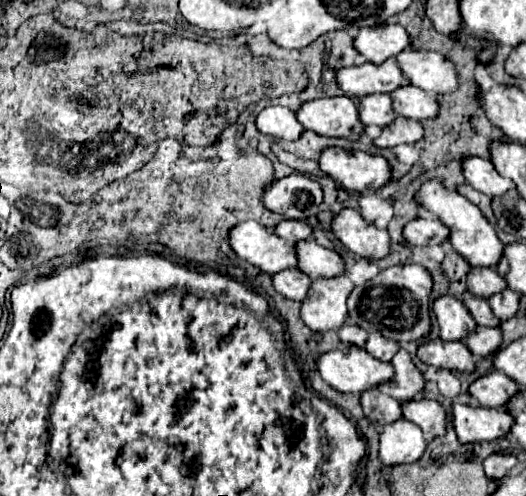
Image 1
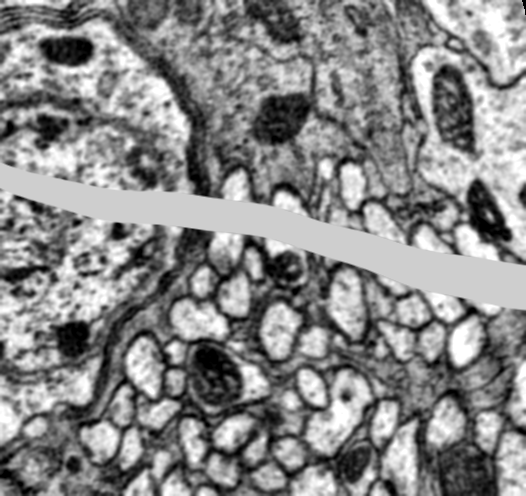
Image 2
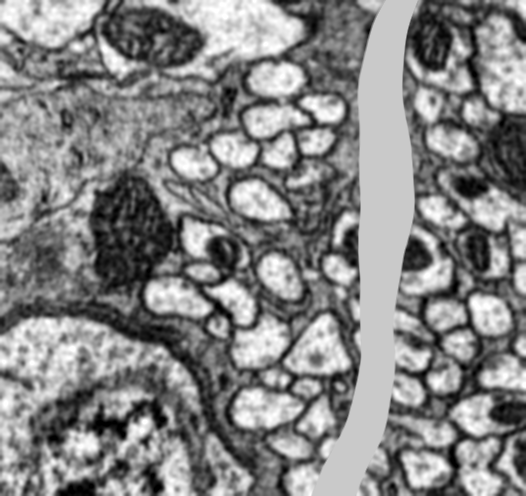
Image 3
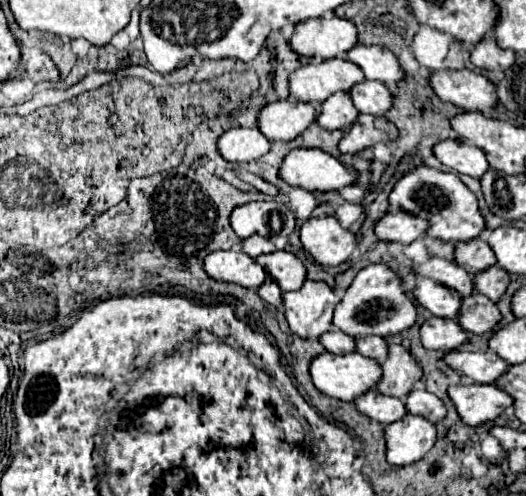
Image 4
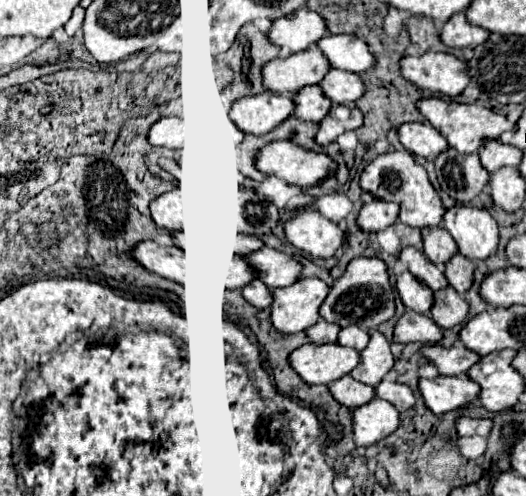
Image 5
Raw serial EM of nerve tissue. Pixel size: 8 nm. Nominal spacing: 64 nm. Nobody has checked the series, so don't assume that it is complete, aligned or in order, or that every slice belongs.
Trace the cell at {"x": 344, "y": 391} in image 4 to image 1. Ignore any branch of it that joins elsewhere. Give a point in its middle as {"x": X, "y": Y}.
{"x": 351, "y": 371}

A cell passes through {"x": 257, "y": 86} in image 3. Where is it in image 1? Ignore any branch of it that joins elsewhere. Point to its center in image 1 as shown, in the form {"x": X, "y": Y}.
{"x": 377, "y": 45}

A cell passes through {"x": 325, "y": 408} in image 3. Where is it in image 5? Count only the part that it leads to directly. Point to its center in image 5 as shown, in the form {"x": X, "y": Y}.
{"x": 377, "y": 360}

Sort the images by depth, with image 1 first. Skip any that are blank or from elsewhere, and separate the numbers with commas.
1, 2, 5, 4, 3

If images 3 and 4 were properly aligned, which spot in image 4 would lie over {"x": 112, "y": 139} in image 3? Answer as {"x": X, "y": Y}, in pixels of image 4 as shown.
{"x": 152, "y": 133}

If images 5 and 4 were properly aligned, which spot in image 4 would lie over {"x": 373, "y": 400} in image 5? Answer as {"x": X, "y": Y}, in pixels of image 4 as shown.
{"x": 412, "y": 415}

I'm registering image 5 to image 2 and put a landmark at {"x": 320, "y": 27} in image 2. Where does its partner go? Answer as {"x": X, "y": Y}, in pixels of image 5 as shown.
{"x": 51, "y": 142}

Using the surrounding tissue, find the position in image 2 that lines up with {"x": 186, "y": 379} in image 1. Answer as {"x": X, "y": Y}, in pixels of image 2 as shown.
{"x": 81, "y": 238}

